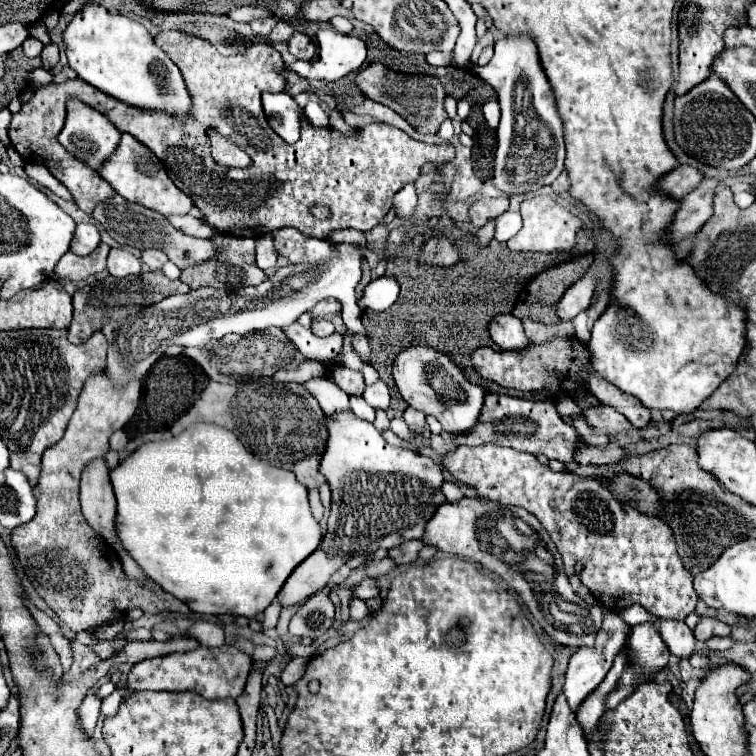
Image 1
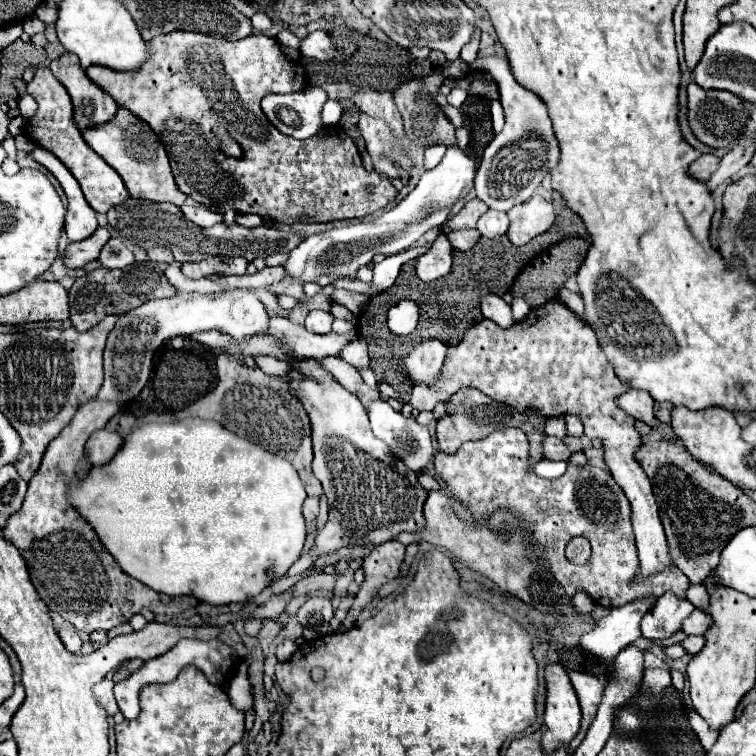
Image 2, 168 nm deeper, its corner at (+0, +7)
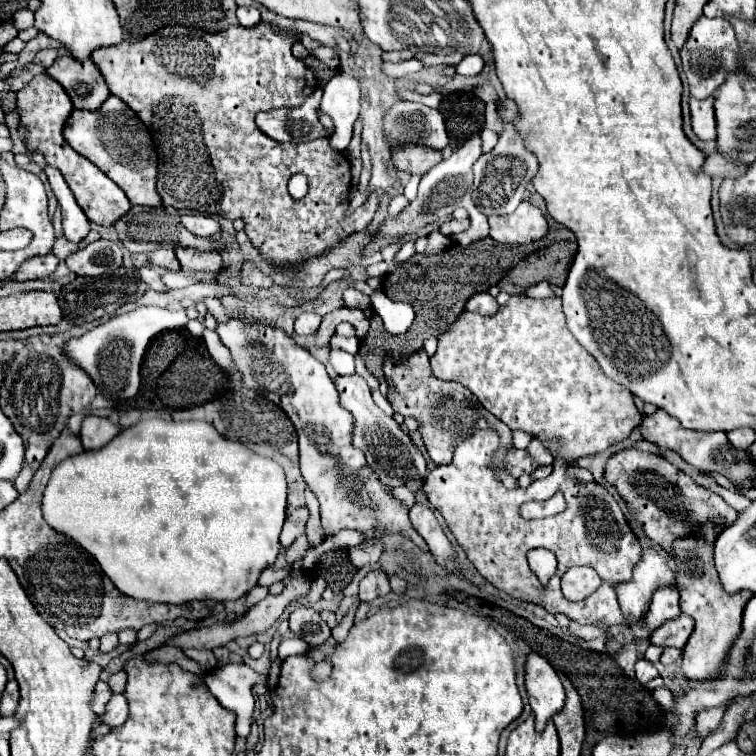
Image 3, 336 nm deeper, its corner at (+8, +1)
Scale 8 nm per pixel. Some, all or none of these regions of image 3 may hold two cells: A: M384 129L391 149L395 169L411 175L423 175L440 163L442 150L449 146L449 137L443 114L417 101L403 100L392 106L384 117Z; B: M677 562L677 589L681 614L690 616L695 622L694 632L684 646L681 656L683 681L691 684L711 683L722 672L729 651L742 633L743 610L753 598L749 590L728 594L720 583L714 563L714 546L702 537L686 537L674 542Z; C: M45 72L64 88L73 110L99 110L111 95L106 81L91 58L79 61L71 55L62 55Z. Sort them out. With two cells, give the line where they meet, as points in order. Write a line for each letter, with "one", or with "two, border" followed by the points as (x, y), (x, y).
A: two, border (392, 148), (396, 144), (414, 142), (422, 143), (440, 151)
B: one
C: one

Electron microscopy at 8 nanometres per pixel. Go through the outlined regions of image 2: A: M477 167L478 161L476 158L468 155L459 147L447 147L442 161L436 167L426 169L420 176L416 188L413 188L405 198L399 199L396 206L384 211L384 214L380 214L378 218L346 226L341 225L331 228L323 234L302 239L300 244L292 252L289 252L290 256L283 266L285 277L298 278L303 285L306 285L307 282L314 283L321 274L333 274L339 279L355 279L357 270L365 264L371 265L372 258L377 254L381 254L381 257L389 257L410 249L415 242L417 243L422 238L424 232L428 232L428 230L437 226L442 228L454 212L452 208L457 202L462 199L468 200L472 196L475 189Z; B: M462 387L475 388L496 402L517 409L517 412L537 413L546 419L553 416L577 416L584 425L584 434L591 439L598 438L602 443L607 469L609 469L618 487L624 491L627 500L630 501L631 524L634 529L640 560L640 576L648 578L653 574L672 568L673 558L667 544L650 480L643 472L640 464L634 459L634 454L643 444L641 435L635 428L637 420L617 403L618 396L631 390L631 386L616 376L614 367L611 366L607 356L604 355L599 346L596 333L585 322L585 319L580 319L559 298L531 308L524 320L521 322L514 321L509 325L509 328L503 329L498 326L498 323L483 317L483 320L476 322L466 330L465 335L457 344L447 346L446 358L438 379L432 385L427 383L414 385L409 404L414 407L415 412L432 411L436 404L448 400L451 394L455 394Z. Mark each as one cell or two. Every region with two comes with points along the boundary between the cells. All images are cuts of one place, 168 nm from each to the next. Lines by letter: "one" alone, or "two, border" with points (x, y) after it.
A: one
B: one

